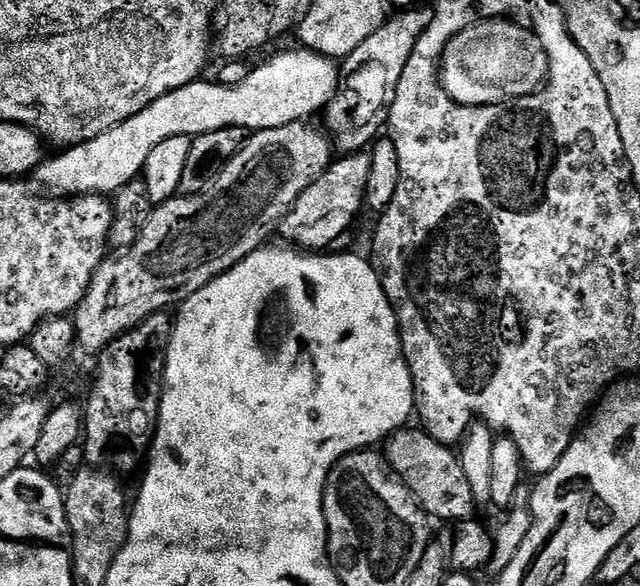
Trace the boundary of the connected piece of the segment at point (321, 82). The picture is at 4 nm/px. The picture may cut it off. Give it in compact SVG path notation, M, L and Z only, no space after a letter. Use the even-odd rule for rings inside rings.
M306 48L291 50L288 54L279 54L276 58L268 60L264 66L252 69L245 80L235 86L225 86L218 81L203 82L196 80L161 96L161 100L153 100L137 116L129 116L121 124L109 128L109 132L101 132L101 136L93 136L93 140L83 142L80 146L72 146L59 152L56 158L48 157L42 166L33 172L44 191L55 196L82 196L85 194L98 194L100 196L114 195L125 184L136 181L142 175L145 160L149 160L149 152L161 144L161 140L169 140L169 136L185 136L192 139L197 134L217 132L221 128L240 126L248 132L281 128L290 122L301 122L310 119L310 114L315 114L324 109L335 95L339 87L341 70L326 54L316 54Z

